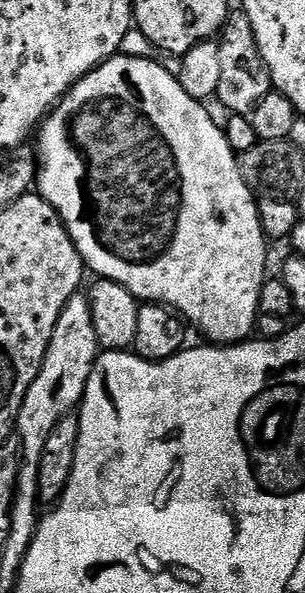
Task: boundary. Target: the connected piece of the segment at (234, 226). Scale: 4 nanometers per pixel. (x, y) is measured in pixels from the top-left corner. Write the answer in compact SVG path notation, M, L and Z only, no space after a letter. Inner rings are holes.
M124 54L114 56L76 84L41 125L41 141L37 144L41 151L39 194L60 214L90 273L98 272L96 275L102 280L119 282L138 301L164 304L184 317L192 327L194 324L209 339L206 341L217 346L228 346L242 343L254 335L261 310L259 294L267 279L265 263L269 260L269 252L265 249L267 237L259 218L258 197L247 186L239 170L238 153L231 150L224 127L216 124L212 114L205 108L208 107L202 101L191 98L191 94L183 90L180 79L162 64Z

